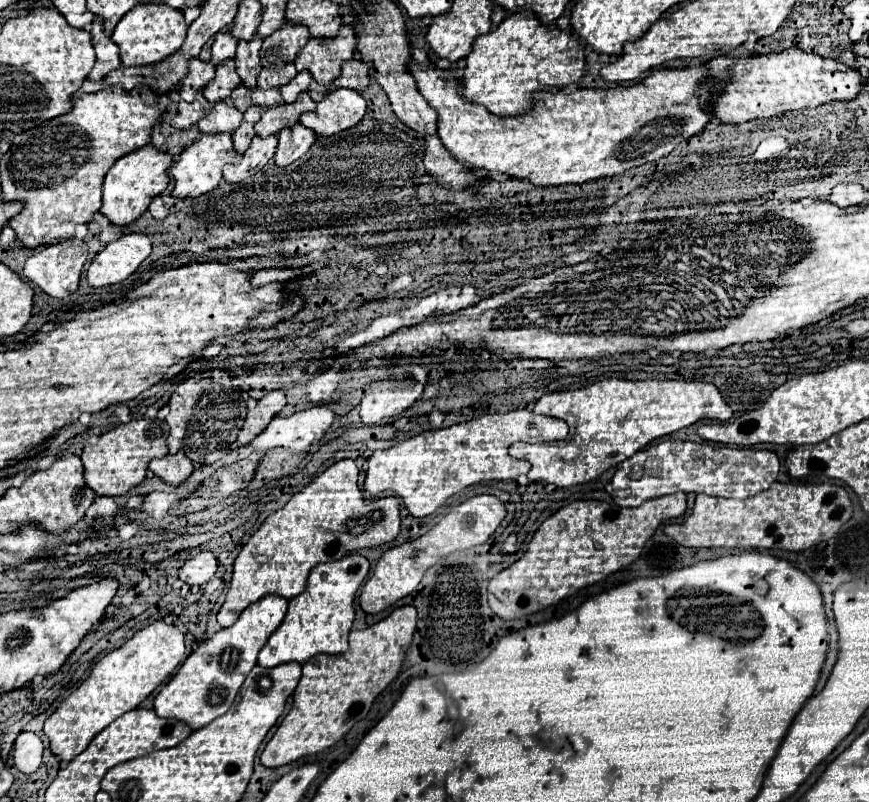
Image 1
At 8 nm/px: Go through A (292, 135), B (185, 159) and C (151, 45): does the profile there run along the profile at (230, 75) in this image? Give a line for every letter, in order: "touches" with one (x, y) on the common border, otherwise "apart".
A: apart
B: apart
C: apart

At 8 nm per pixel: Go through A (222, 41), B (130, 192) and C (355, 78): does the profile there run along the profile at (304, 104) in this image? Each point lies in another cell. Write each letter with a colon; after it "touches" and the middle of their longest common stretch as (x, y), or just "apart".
A: apart
B: apart
C: apart

